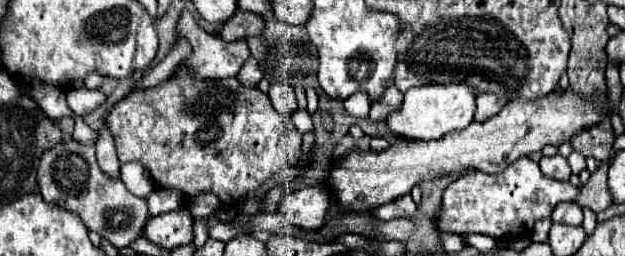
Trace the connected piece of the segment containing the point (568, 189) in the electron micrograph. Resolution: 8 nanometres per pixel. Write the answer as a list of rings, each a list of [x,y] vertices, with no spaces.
[[[520,157],[500,173],[490,175],[474,169],[450,183],[442,197],[444,213],[436,225],[442,233],[480,233],[492,239],[508,239],[530,233],[534,223],[548,217],[558,203],[574,201],[576,197],[578,187],[570,181],[550,179],[540,171],[536,161],[530,157]]]

